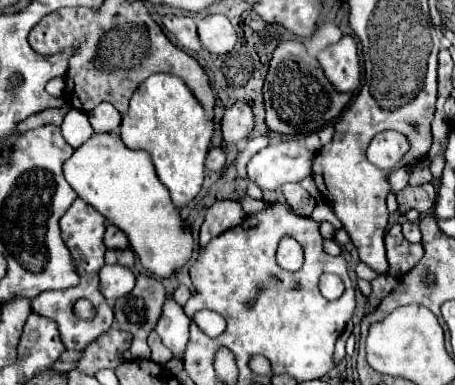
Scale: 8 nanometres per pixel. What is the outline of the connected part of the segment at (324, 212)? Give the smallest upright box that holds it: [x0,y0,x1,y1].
[311,201,343,229]

